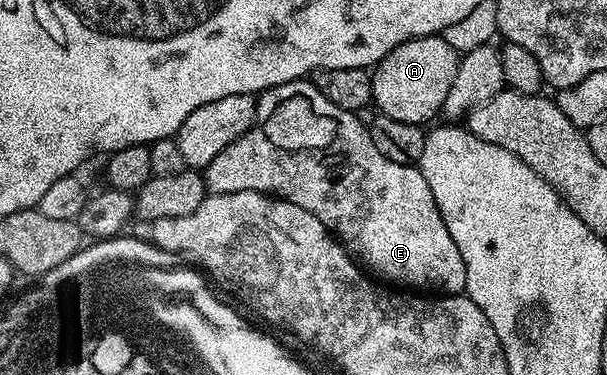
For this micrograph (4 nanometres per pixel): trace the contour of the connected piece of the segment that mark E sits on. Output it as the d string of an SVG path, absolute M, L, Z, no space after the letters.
M301 78L289 81L285 85L271 87L269 90L262 92L257 99L255 117L257 120L255 124L244 135L237 137L237 141L233 141L233 145L225 145L225 149L221 149L221 153L217 153L217 157L213 157L213 161L205 169L208 192L262 191L264 195L273 195L276 199L284 199L293 205L301 205L301 209L309 209L309 213L313 213L313 217L320 219L327 226L327 230L334 233L339 242L346 246L352 256L368 272L374 273L380 280L391 285L398 285L403 289L418 289L423 293L458 295L466 292L465 261L461 257L461 249L457 249L457 241L453 241L453 237L437 209L437 201L429 189L429 181L425 181L425 177L419 172L418 166L389 161L389 157L385 157L381 153L381 149L377 149L377 145L373 145L370 130L365 126L365 123L359 120L360 116L356 112L346 111L337 105L333 105L333 101L329 101L329 97L325 97L325 93L318 91L306 78Z

